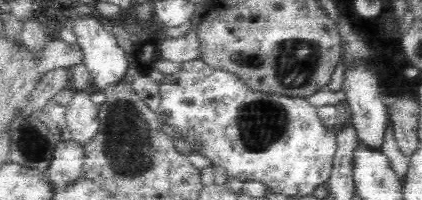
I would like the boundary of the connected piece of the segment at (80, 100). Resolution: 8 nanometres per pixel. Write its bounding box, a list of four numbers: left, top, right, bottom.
[65,93,100,146]

